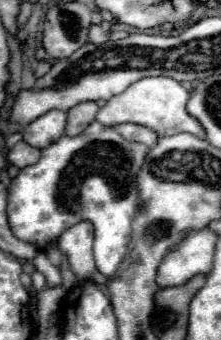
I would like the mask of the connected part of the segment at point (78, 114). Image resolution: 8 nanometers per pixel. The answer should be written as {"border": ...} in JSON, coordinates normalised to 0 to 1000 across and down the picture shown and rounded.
{"border":[[[394,297],[376,309],[321,315],[303,326],[303,379],[294,379],[294,397],[312,397],[312,403],[367,397],[430,356],[439,326],[448,326],[448,315],[421,297]]]}

